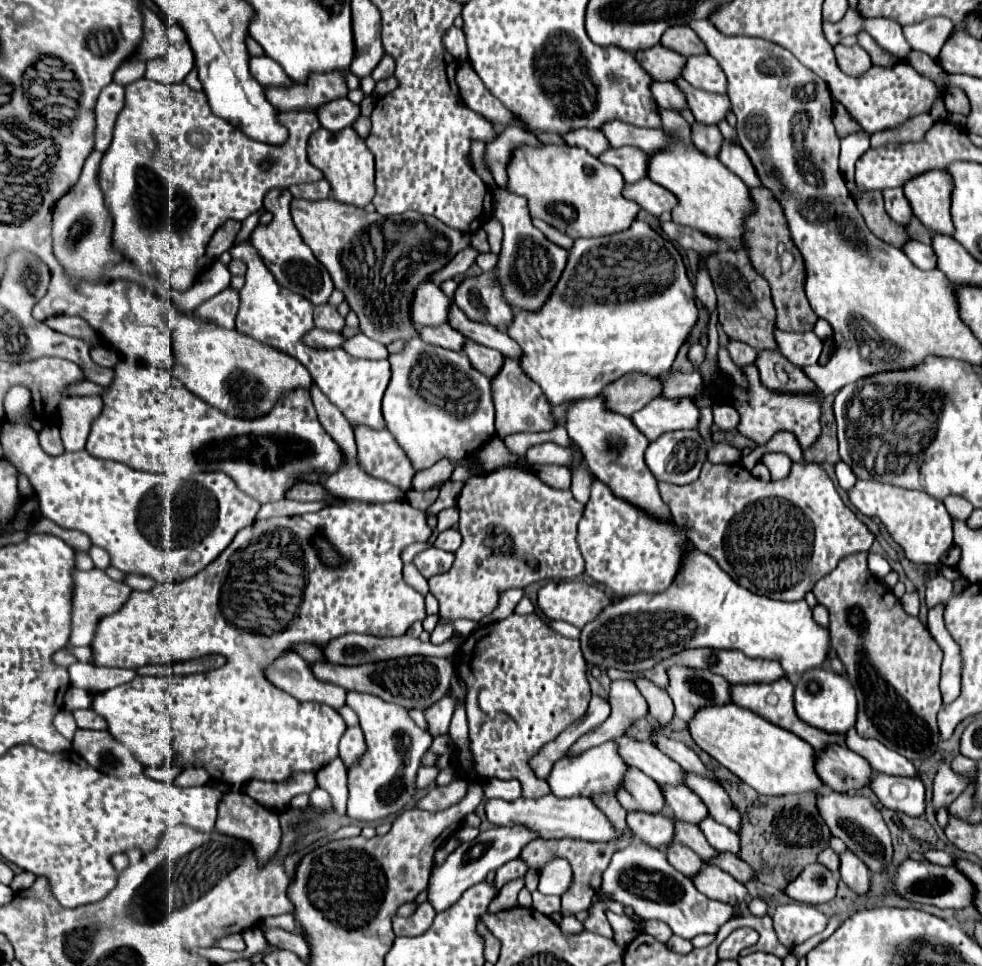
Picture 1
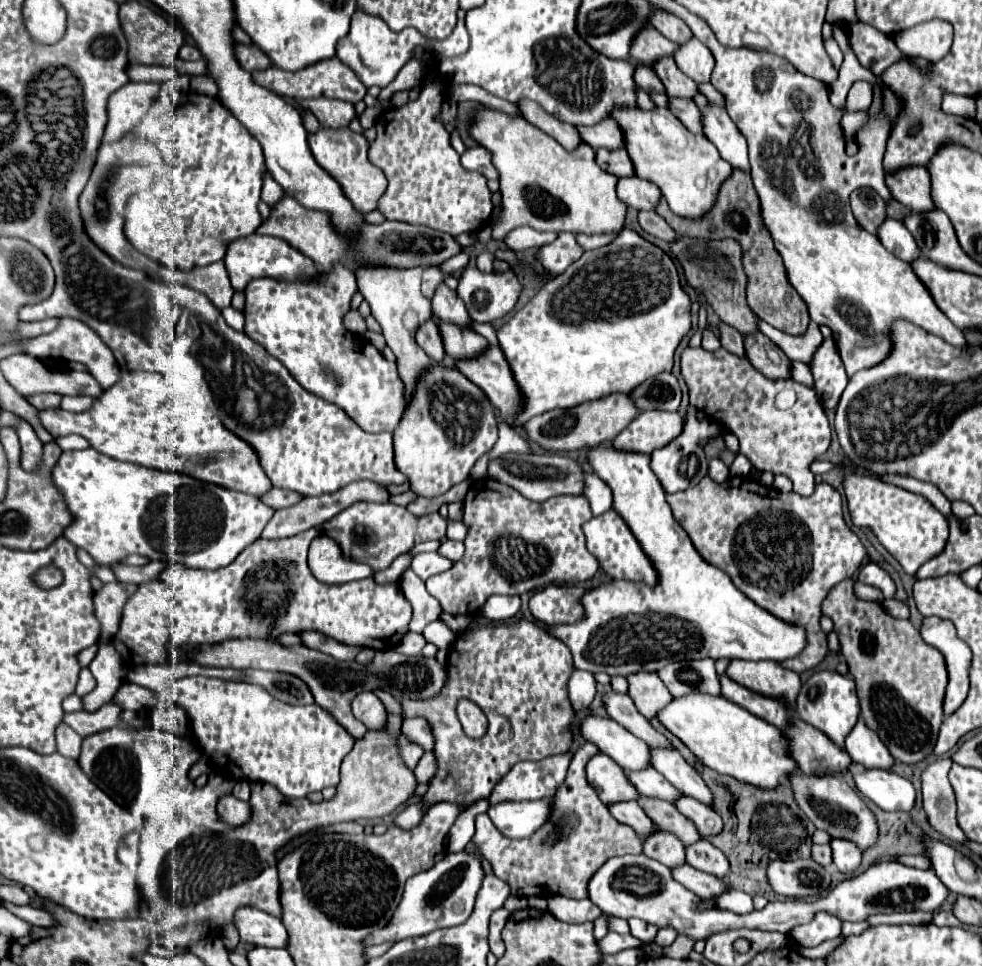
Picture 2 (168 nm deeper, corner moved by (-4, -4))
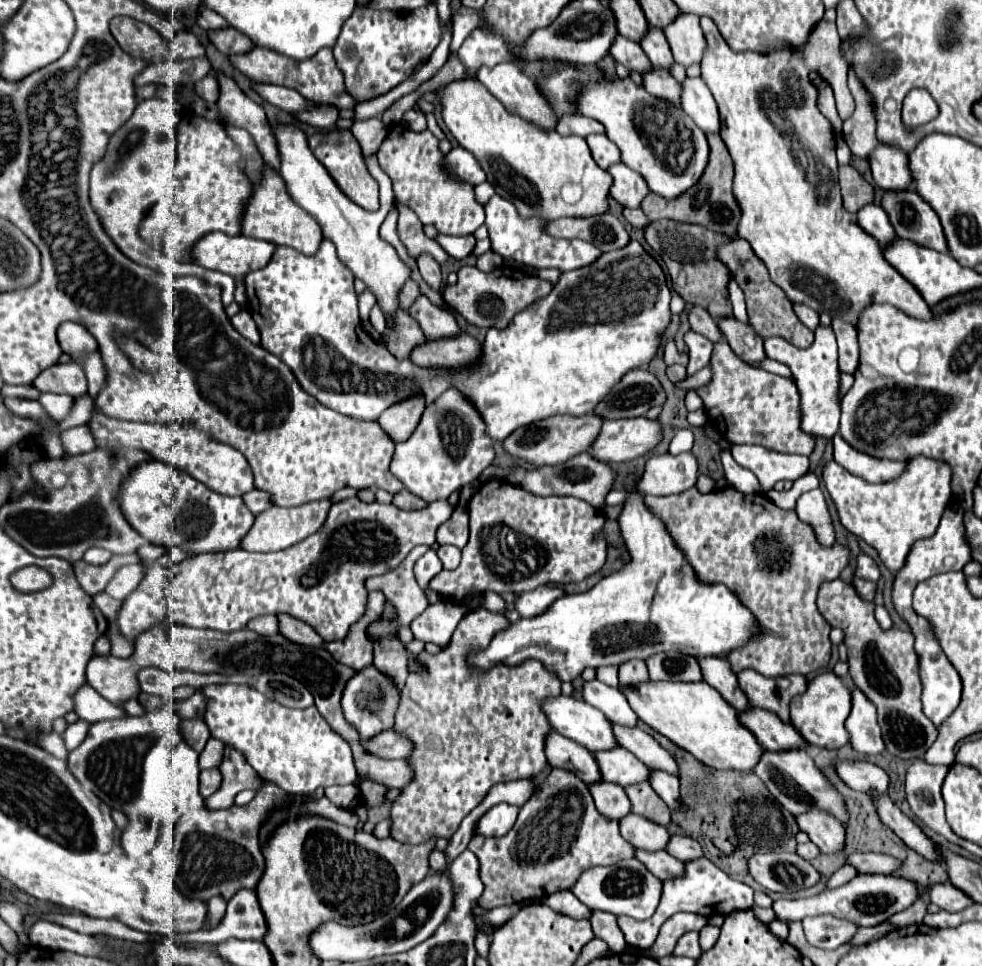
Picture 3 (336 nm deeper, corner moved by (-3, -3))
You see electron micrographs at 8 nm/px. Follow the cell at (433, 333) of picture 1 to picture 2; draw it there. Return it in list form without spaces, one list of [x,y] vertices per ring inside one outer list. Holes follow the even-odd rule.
[[[427,320],[419,326],[415,340],[419,344],[419,348],[425,350],[425,354],[433,360],[433,362],[441,362],[445,352],[443,352],[443,344],[441,344],[441,336],[437,332],[437,326],[433,320]]]

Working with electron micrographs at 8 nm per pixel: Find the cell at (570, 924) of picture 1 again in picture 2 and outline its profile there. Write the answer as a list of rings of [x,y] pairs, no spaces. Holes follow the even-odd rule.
[[[549,896],[547,898],[549,902],[549,912],[557,918],[557,920],[563,920],[563,922],[593,922],[601,916],[601,910],[591,904],[589,898],[585,900],[573,900],[573,898],[567,898],[567,896]]]

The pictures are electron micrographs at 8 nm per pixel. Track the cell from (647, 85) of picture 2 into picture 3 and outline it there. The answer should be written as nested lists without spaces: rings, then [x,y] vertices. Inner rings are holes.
[[[622,35],[616,37],[614,45],[610,47],[610,55],[612,55],[618,63],[622,63],[626,69],[636,71],[636,73],[640,73],[640,75],[644,75],[644,71],[650,71],[650,69],[652,69],[652,63],[648,63],[648,59],[646,59],[642,47],[640,47],[638,43],[634,43],[634,41],[622,37]]]

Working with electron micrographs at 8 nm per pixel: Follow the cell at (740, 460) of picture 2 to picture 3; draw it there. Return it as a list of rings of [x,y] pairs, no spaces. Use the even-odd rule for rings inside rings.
[[[732,445],[732,457],[740,467],[750,469],[758,477],[764,493],[772,491],[776,481],[796,481],[806,475],[810,467],[810,459],[804,455],[776,453],[762,445]]]

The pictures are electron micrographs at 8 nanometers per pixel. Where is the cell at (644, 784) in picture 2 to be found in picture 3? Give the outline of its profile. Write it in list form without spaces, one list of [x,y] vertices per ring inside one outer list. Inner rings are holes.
[[[612,749],[612,751],[598,751],[596,755],[600,773],[604,781],[610,781],[620,787],[628,787],[632,783],[648,781],[648,767],[640,763],[630,751],[626,749]]]

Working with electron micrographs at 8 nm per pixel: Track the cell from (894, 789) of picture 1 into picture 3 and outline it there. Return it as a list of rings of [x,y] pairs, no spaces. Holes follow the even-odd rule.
[[[850,759],[850,761],[836,761],[836,771],[840,779],[854,791],[860,793],[876,793],[876,795],[888,795],[890,789],[890,777],[886,771],[866,759]]]

